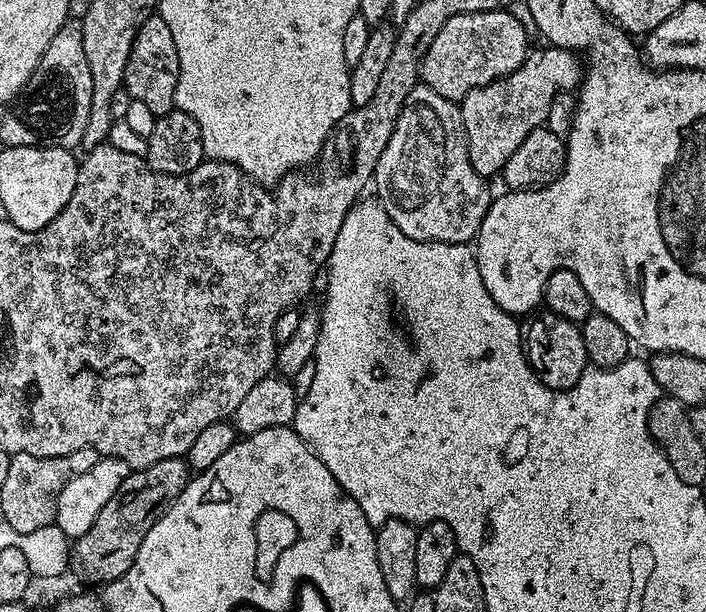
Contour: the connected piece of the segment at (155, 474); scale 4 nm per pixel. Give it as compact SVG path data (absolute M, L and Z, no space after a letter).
M178 456L162 458L162 462L154 462L154 466L129 471L114 498L106 502L98 518L94 518L94 526L71 541L71 574L76 575L84 586L103 586L126 574L126 570L134 566L134 558L138 558L138 549L146 534L150 534L150 526L174 506L189 479L187 459Z

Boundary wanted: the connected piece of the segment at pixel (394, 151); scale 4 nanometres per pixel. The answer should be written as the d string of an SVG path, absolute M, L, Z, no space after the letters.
M417 86L406 94L406 102L398 114L394 134L378 158L374 177L375 195L390 214L394 226L406 238L468 244L480 232L493 193L488 193L485 177L470 166L468 143L462 126L457 101L442 98L434 90Z

